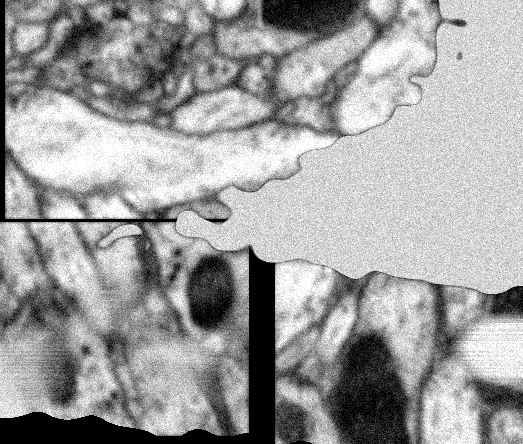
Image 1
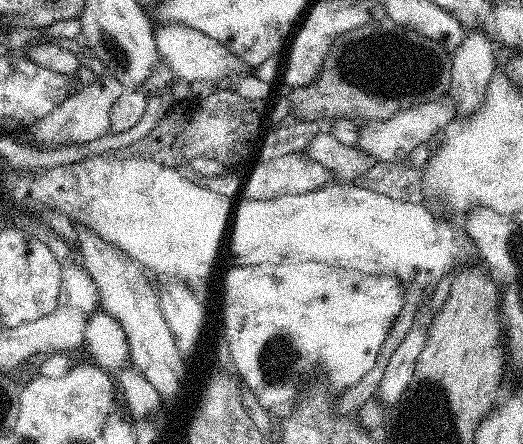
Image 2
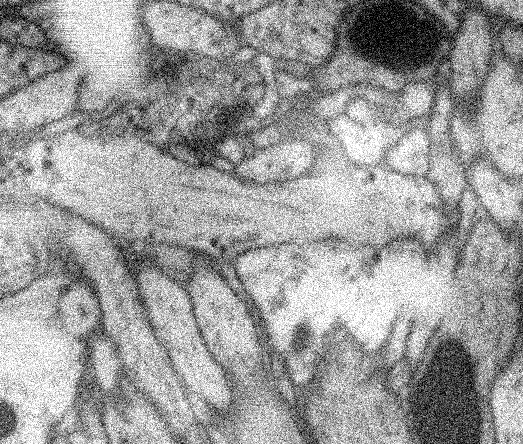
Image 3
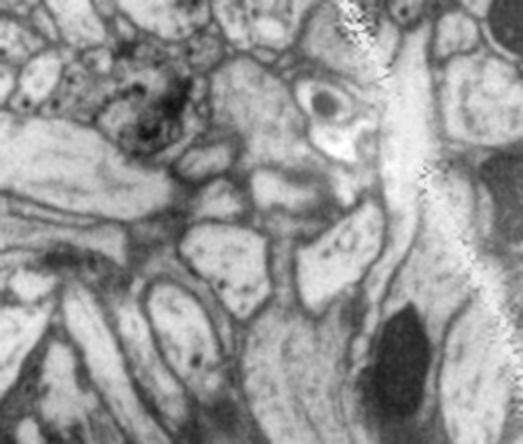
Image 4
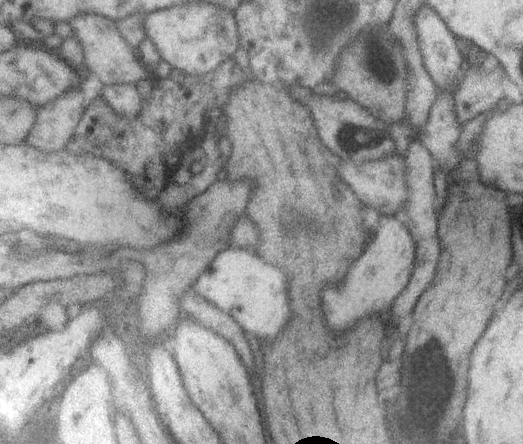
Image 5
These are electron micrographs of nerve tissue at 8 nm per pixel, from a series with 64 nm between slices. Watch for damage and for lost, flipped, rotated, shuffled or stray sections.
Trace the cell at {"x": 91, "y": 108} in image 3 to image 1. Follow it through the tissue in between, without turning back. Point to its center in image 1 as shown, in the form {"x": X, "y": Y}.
{"x": 28, "y": 38}

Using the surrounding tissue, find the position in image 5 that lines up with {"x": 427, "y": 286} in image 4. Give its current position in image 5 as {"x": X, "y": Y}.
{"x": 450, "y": 319}

